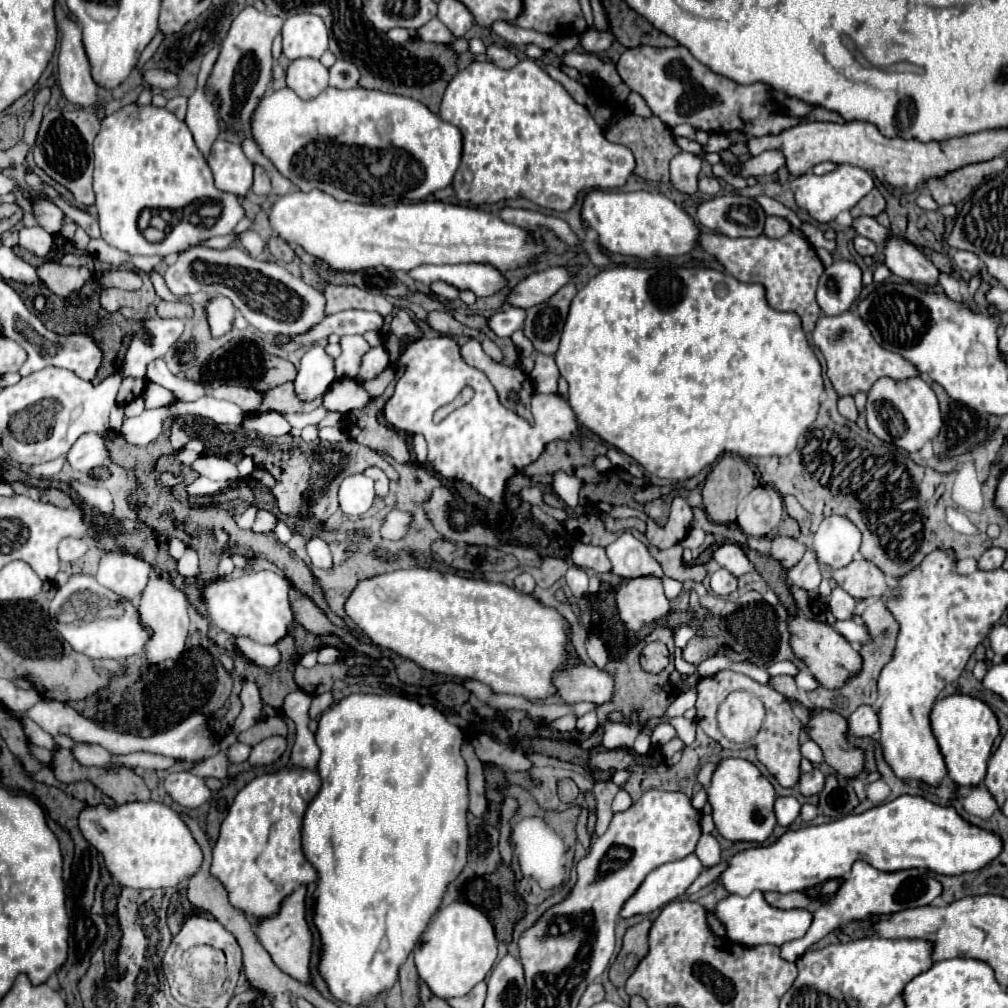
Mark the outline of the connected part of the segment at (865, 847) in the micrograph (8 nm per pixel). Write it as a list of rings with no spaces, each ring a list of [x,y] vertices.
[[[902,795],[894,801],[882,803],[878,807],[872,807],[858,815],[846,815],[836,821],[824,823],[824,825],[810,825],[802,827],[798,831],[790,829],[780,839],[776,839],[770,845],[758,845],[744,849],[730,857],[728,867],[720,873],[718,883],[728,891],[736,895],[750,895],[754,889],[766,893],[792,893],[792,891],[804,891],[808,887],[820,885],[828,879],[844,879],[848,877],[854,861],[864,859],[866,863],[874,865],[880,871],[902,871],[910,867],[922,867],[930,869],[940,875],[960,875],[966,871],[978,871],[984,865],[988,865],[998,853],[1002,851],[1002,843],[996,835],[990,831],[978,829],[974,825],[968,825],[960,819],[960,815],[952,807],[940,807],[924,797],[912,797]]]

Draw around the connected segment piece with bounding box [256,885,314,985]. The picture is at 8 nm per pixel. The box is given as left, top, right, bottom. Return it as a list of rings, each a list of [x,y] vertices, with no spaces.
[[[302,885],[296,889],[292,895],[288,895],[280,907],[280,913],[272,919],[264,919],[256,925],[256,935],[262,943],[262,947],[270,953],[272,961],[290,977],[296,981],[302,981],[304,985],[314,985],[312,975],[310,975],[310,959],[312,959],[312,945],[314,945],[314,935],[310,925],[306,923],[306,887]]]

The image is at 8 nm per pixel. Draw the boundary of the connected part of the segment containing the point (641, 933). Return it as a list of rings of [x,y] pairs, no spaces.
[[[644,919],[642,923],[630,927],[624,935],[624,943],[622,949],[616,957],[616,961],[610,967],[610,981],[616,987],[624,987],[628,977],[634,973],[634,969],[638,967],[638,963],[646,957],[648,953],[648,931],[650,931],[652,923],[648,919]]]

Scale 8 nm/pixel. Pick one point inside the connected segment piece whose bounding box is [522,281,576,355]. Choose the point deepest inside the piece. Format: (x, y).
(543, 326)

